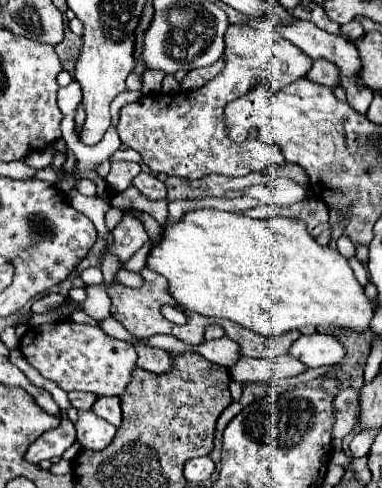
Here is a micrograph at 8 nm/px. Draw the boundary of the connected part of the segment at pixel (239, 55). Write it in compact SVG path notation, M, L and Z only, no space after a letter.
M229 25L225 31L225 67L221 73L217 73L211 81L207 81L203 87L193 91L179 91L179 93L155 93L155 95L143 95L135 103L129 103L121 107L119 111L119 125L117 133L121 143L141 153L143 163L153 173L165 173L185 179L201 179L211 173L237 177L237 175L249 175L253 171L265 171L269 167L283 165L283 153L273 143L259 143L257 139L249 139L245 143L233 143L225 135L223 127L223 107L229 101L235 101L237 97L253 91L261 83L269 83L271 91L279 91L279 87L285 87L287 83L293 83L295 79L307 77L313 59L309 55L303 55L293 43L283 39L275 29L255 29L249 25Z

